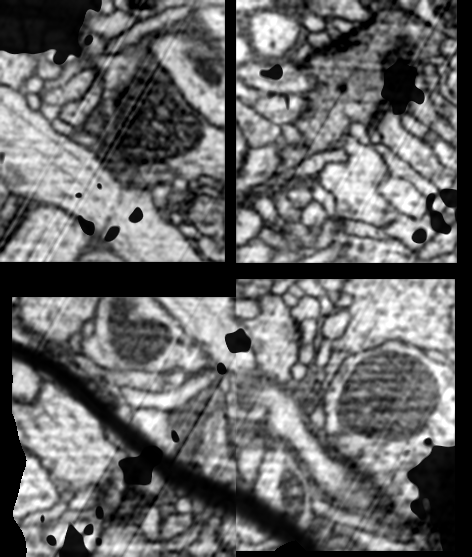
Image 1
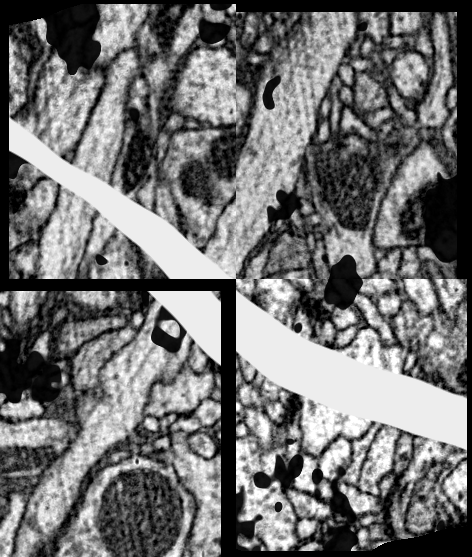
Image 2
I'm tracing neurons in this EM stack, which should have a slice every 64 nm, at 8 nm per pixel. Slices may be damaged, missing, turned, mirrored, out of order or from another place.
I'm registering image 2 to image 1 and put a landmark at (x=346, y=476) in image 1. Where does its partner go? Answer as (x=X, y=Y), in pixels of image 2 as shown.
(x=64, y=497)

